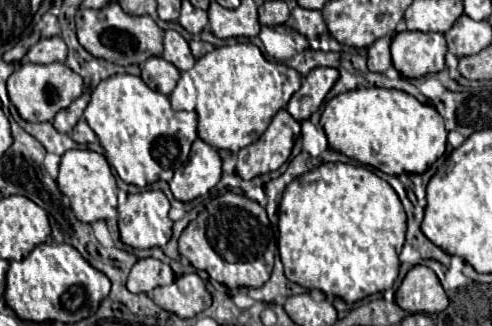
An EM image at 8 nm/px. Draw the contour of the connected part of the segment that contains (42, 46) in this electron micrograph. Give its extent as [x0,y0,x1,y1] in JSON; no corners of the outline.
[28,36,66,64]

